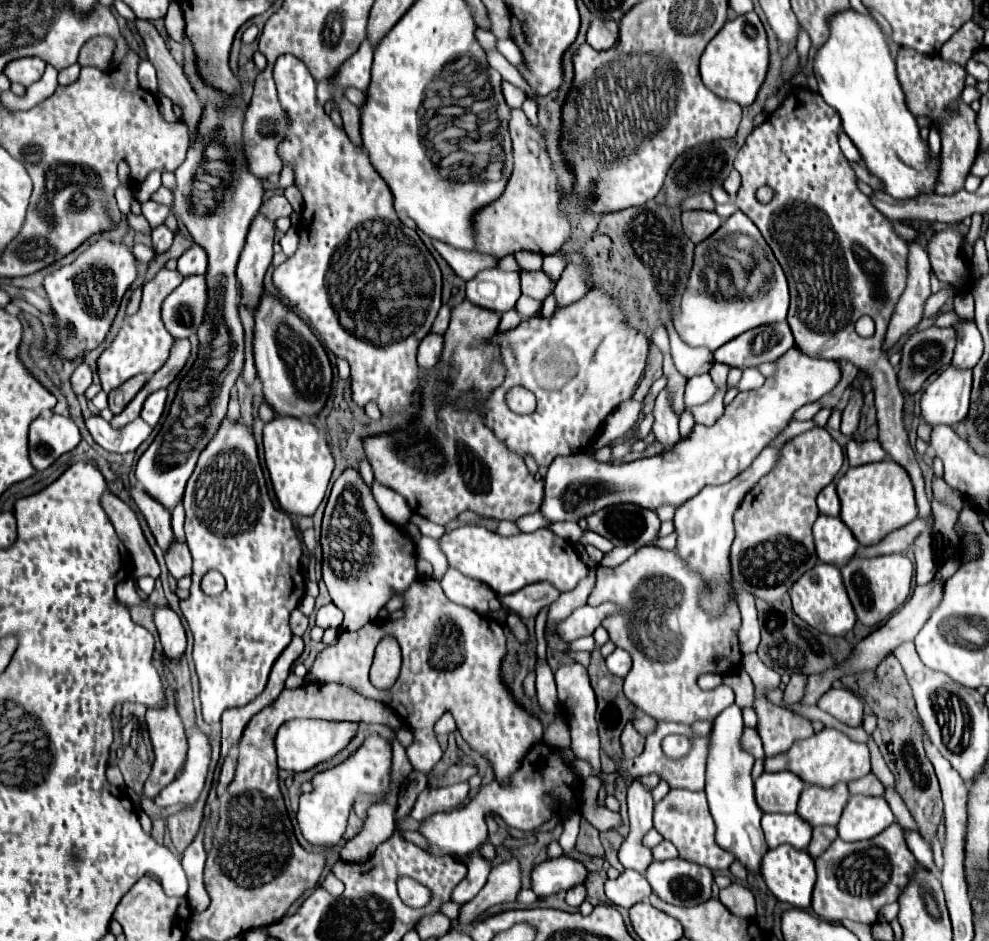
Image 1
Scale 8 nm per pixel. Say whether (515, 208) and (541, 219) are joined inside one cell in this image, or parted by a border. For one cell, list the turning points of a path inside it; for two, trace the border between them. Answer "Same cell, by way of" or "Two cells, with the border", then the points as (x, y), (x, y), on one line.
Same cell, by way of (530, 210)

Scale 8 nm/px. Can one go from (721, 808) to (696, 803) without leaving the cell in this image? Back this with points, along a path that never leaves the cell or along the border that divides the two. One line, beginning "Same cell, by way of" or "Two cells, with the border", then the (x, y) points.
Two cells, with the border (705, 791), (709, 809), (716, 825), (717, 843), (722, 848), (728, 850), (728, 852), (732, 852), (735, 860)

